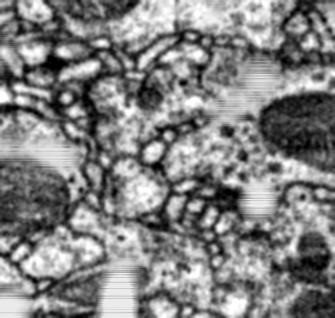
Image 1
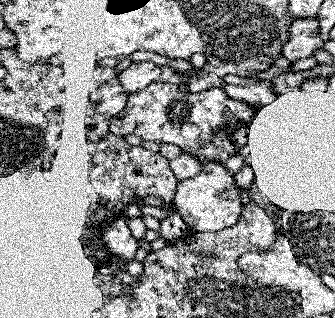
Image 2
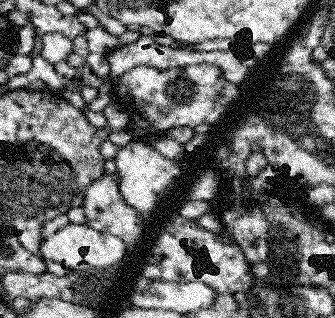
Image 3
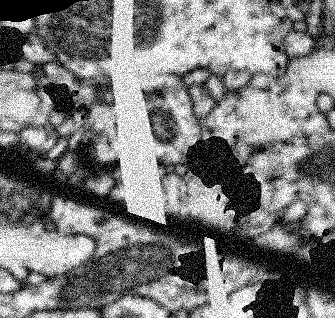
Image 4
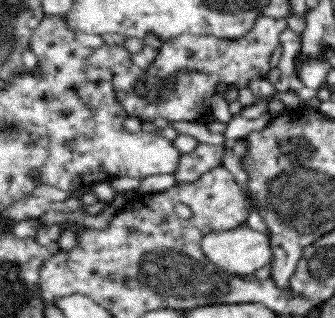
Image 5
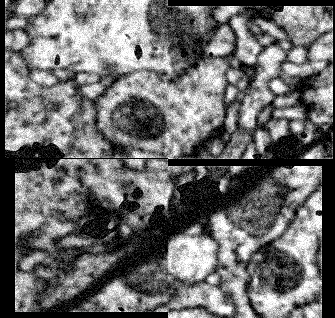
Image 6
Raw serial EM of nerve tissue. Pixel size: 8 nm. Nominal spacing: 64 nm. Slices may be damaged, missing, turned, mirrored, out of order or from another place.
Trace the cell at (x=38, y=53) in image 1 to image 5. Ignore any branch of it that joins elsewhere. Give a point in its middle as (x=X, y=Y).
(x=313, y=76)

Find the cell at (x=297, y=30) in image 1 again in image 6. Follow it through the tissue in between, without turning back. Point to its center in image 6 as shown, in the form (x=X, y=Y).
(x=14, y=40)

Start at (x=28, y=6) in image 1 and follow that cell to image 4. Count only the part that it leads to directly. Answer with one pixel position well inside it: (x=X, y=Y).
(x=35, y=51)

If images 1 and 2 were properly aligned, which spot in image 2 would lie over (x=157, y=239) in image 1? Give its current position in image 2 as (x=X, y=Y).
(x=187, y=256)

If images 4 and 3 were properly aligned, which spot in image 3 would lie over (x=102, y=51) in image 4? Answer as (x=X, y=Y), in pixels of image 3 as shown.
(x=148, y=0)

